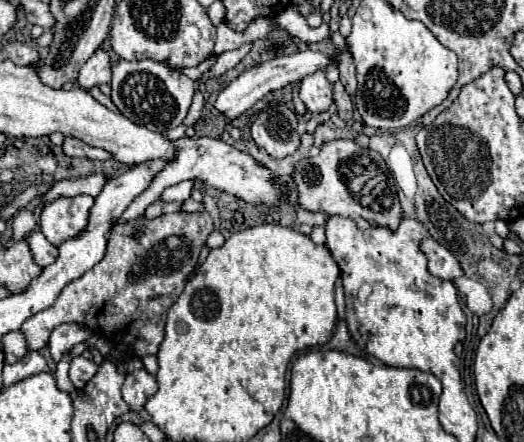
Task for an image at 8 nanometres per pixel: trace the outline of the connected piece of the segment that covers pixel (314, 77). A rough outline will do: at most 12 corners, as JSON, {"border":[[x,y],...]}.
{"border":[[325,72],[305,76],[299,98],[313,114],[333,104]]}

